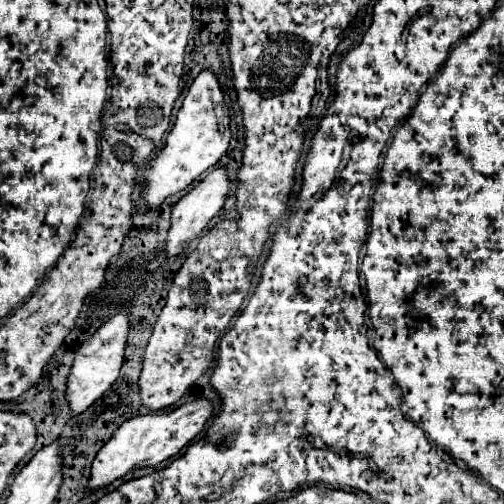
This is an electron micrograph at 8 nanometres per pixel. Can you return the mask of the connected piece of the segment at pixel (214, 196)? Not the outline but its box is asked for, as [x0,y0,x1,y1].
[165,167,229,257]

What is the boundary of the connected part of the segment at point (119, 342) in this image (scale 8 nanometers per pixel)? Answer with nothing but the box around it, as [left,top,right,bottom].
[65,311,129,415]

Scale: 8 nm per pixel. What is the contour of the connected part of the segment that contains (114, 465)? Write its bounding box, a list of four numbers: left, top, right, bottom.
[87,399,213,491]

